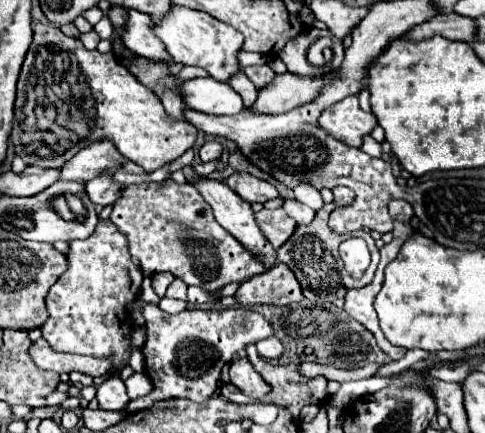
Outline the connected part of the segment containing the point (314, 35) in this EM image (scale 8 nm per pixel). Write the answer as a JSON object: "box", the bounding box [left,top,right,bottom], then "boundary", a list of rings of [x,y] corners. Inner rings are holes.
{"box":[279,27,345,77],"boundary":[[[311,27],[307,31],[303,31],[299,37],[295,37],[293,41],[289,41],[279,57],[287,65],[289,73],[295,73],[295,75],[301,75],[301,77],[323,77],[323,75],[335,71],[341,65],[343,55],[345,55],[345,51],[343,51],[343,43],[339,39],[335,39],[327,29],[321,31],[321,29]],[[321,37],[333,39],[333,45],[331,45],[333,59],[331,59],[331,63],[327,63],[323,67],[315,67],[307,61],[307,49]]]}

